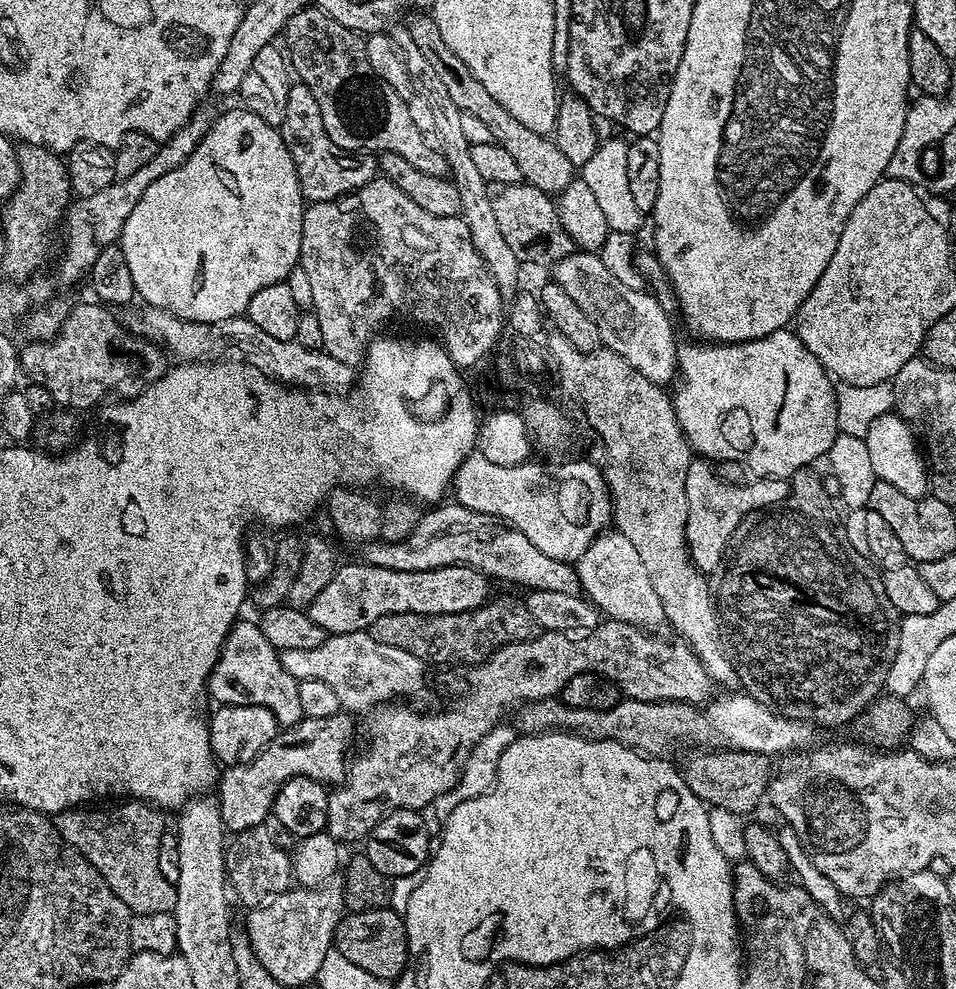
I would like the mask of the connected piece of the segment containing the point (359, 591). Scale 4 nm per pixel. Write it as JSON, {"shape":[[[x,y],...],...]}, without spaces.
{"shape":[[[363,562],[341,563],[334,578],[330,578],[330,583],[318,593],[314,602],[310,602],[306,611],[326,634],[362,632],[378,622],[378,618],[390,614],[456,614],[481,608],[493,595],[491,586],[489,577],[465,564],[407,572],[386,570]]]}

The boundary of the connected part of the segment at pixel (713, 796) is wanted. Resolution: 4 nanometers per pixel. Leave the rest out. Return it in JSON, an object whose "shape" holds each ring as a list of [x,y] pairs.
{"shape":[[[692,750],[682,763],[682,775],[686,786],[705,805],[745,814],[759,800],[763,801],[770,783],[770,771],[765,757],[758,753],[725,750]]]}

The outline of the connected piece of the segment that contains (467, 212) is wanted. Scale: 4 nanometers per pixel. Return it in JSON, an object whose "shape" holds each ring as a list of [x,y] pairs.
{"shape":[[[454,160],[456,166],[448,166],[450,179],[458,186],[458,194],[462,198],[460,207],[460,216],[468,224],[470,238],[484,260],[484,265],[488,268],[489,274],[494,278],[494,282],[500,288],[501,297],[511,298],[516,295],[520,280],[521,261],[517,260],[514,250],[506,246],[506,238],[502,238],[502,230],[498,226],[498,218],[494,218],[492,209],[492,198],[490,195],[490,186],[478,174],[475,166],[470,166],[468,160]]]}

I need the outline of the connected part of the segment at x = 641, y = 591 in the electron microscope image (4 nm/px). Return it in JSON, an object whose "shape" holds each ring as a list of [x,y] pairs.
{"shape":[[[609,530],[599,536],[574,567],[583,595],[607,619],[626,622],[645,630],[659,629],[656,627],[665,623],[662,598],[658,598],[658,593],[654,591],[650,574],[646,574],[646,566],[642,566],[638,550],[634,550],[630,538],[626,538],[621,532]]]}

